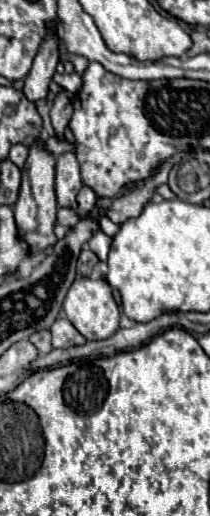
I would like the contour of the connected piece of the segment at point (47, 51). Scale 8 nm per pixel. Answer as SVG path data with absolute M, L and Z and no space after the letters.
M47 36L41 50L39 50L39 54L37 54L37 58L35 58L35 62L33 62L33 68L25 76L23 94L25 94L27 100L39 102L39 100L47 98L49 82L53 80L57 62L59 62L59 56L57 56L55 40L51 36Z

